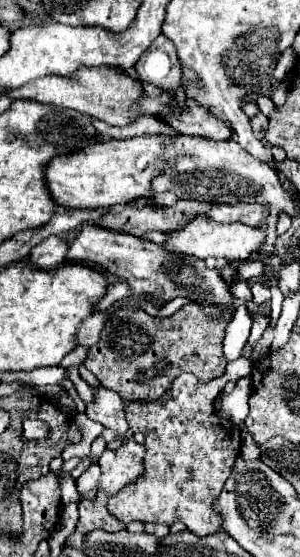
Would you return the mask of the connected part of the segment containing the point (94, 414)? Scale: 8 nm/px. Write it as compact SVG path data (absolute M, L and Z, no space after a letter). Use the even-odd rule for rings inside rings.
M94 388L94 400L86 404L86 416L116 432L120 440L130 436L130 428L124 420L124 400L108 388Z

